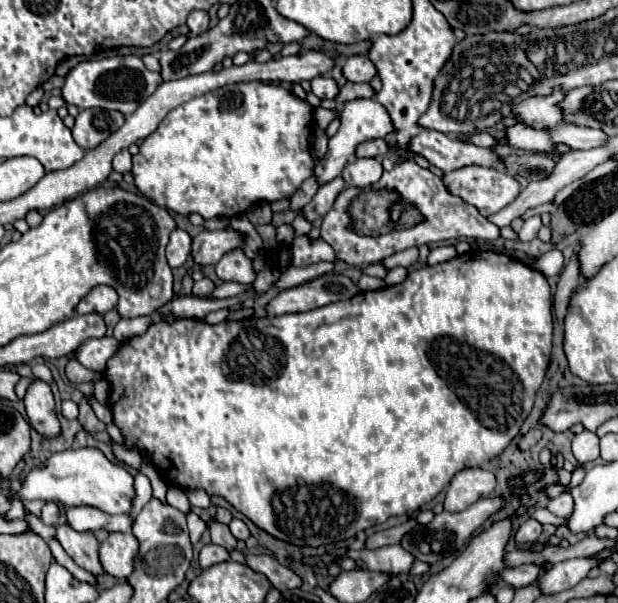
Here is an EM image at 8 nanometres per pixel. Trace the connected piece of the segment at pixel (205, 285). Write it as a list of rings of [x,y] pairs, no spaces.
[[[203,277],[201,281],[195,283],[195,287],[193,287],[193,295],[197,295],[197,297],[209,297],[209,295],[213,293],[213,289],[215,289],[215,283],[213,283],[211,279]]]

